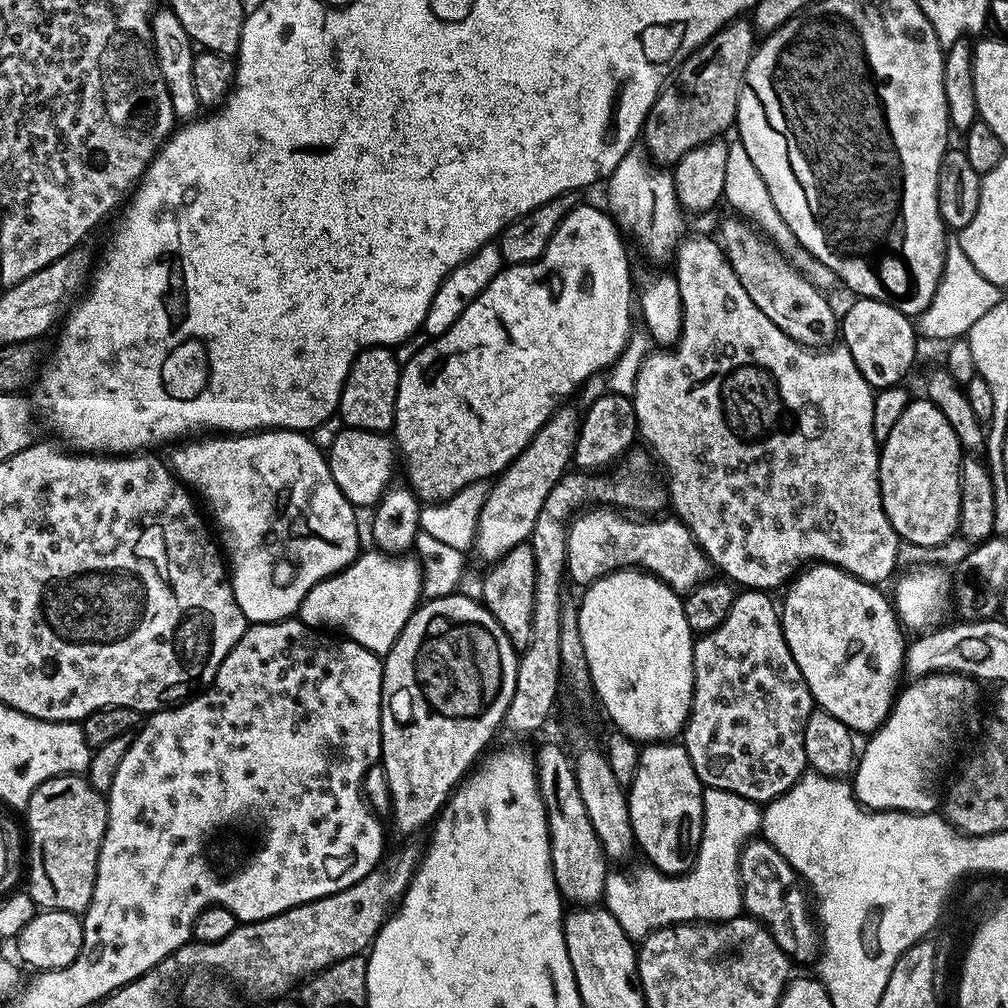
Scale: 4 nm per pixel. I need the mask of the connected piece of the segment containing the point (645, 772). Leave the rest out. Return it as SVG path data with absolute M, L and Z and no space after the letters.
M648 742L641 747L638 770L627 789L630 822L636 835L636 848L644 851L644 856L648 859L645 861L651 867L665 872L667 876L681 876L696 861L704 821L704 789L698 774L694 774L690 754L686 754L683 743Z

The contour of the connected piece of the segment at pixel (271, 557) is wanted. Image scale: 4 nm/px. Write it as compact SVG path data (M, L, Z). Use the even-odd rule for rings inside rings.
M261 430L251 434L240 434L237 436L232 434L212 434L207 438L189 439L179 446L173 447L172 450L172 460L170 459L172 471L175 472L176 477L187 485L199 499L200 496L204 499L205 505L203 504L203 507L205 509L208 507L212 511L213 518L216 519L217 529L215 528L215 531L218 533L219 543L226 553L227 563L230 565L230 579L232 589L234 590L234 598L238 602L242 614L252 624L274 624L277 620L287 620L295 617L300 611L302 598L314 585L322 582L326 577L340 572L347 564L352 563L360 555L362 545L360 545L360 528L356 525L357 509L345 498L342 490L338 490L338 486L328 469L328 461L325 453L317 448L315 442L305 435L303 431Z

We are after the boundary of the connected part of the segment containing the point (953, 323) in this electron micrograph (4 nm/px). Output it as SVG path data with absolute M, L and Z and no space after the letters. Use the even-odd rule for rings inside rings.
M948 238L944 242L944 269L938 282L938 290L934 290L934 298L930 298L930 306L921 316L915 317L917 333L928 340L944 340L951 342L967 337L968 331L994 306L1002 303L1001 285L989 282L978 274L978 269L970 258L966 258L966 250L962 250L959 239Z

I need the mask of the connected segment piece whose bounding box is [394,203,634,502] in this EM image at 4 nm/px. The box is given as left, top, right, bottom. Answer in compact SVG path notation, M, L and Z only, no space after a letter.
M581 203L573 208L558 230L550 238L546 250L528 264L510 264L500 271L482 290L476 300L472 300L452 326L441 336L429 339L425 348L420 348L407 361L403 361L400 369L400 385L398 386L398 398L396 399L396 444L400 447L400 456L404 459L404 468L408 471L406 483L421 501L437 502L450 499L471 483L491 481L500 475L511 464L522 450L542 430L542 426L551 418L553 412L565 403L567 396L575 397L583 384L591 378L595 372L611 368L622 350L628 345L628 338L634 331L634 276L632 280L632 268L628 265L628 252L620 241L621 229L615 220L603 207L591 208L590 205Z

